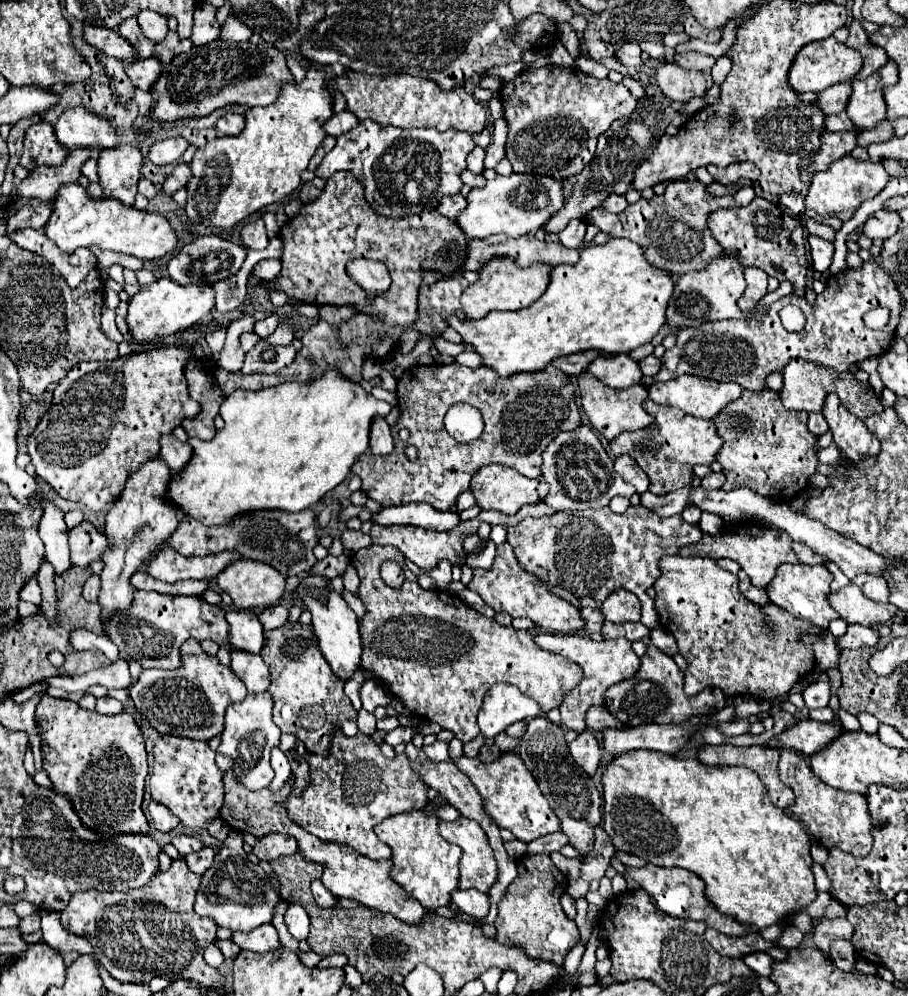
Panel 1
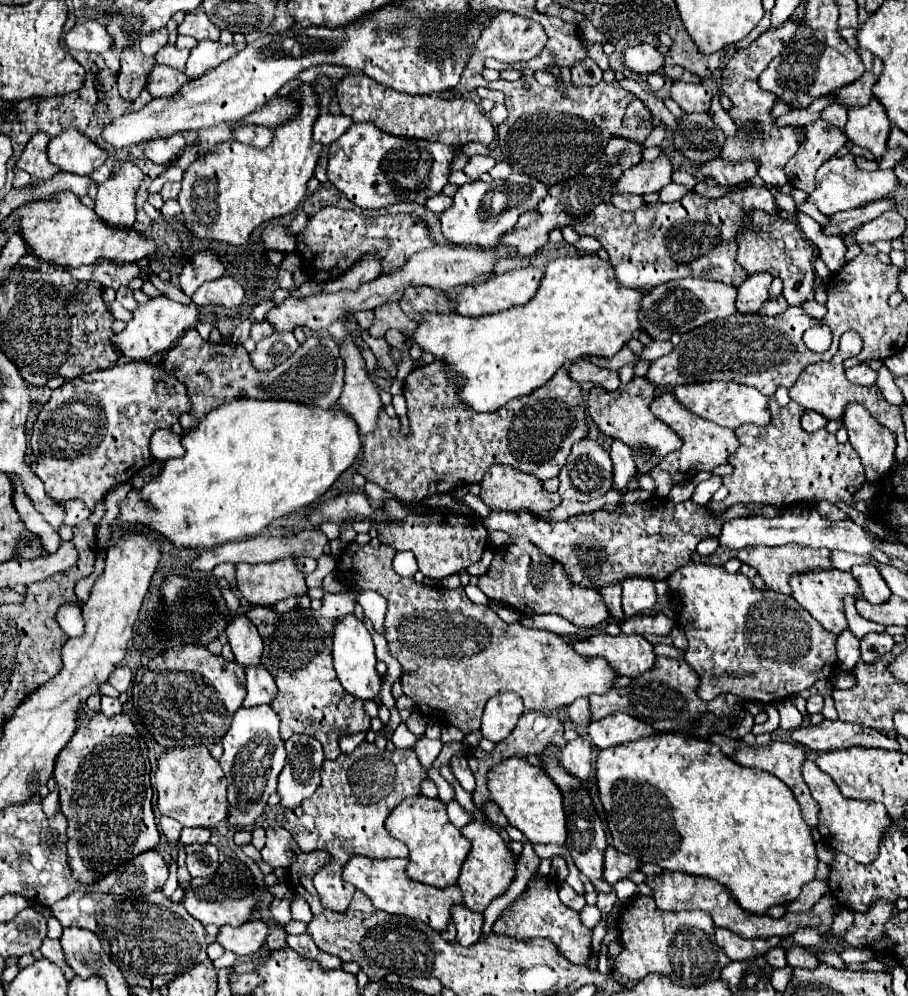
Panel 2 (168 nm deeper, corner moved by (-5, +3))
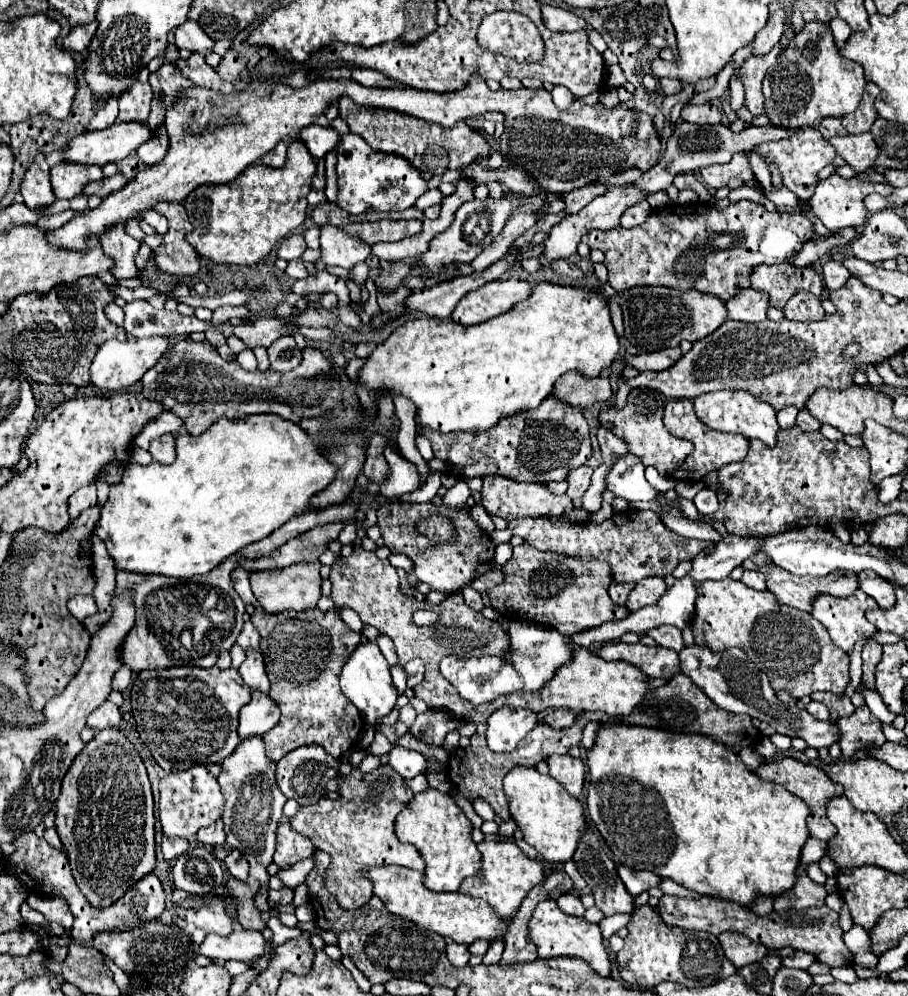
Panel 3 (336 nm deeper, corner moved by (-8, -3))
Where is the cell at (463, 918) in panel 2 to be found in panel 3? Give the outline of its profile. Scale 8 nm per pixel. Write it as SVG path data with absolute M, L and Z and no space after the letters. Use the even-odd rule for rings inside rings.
M451 943L451 945L447 945L447 959L449 959L455 967L467 965L469 959L471 959L469 945L465 945L465 943Z

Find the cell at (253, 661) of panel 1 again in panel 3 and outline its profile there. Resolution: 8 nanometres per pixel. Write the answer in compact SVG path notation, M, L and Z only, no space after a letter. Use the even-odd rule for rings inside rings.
M253 691L251 701L239 713L239 737L263 735L279 721L279 705L267 693Z

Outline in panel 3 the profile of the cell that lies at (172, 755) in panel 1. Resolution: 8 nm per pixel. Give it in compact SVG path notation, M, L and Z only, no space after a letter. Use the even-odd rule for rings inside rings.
M193 765L187 771L175 771L159 783L159 823L163 835L169 837L193 837L199 829L213 825L221 819L225 797L221 793L217 777L213 777L207 765Z

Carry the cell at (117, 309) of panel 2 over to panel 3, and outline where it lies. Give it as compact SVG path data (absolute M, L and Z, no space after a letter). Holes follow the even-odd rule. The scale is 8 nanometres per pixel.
M109 303L109 305L105 307L105 315L107 315L107 319L109 319L111 323L115 323L115 325L123 325L123 317L125 317L125 313L123 313L123 309L117 307L115 303Z

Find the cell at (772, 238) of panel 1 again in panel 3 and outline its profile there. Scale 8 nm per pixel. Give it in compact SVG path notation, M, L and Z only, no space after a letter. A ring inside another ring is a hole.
M791 261L779 265L757 265L751 273L751 287L769 293L769 303L783 309L797 291L821 295L821 277L813 267L795 267Z

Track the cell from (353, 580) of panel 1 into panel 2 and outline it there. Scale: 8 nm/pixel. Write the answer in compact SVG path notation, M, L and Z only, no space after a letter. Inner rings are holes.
M356 591L356 601L364 609L364 615L372 621L376 633L384 635L384 613L386 613L386 599L372 591Z

